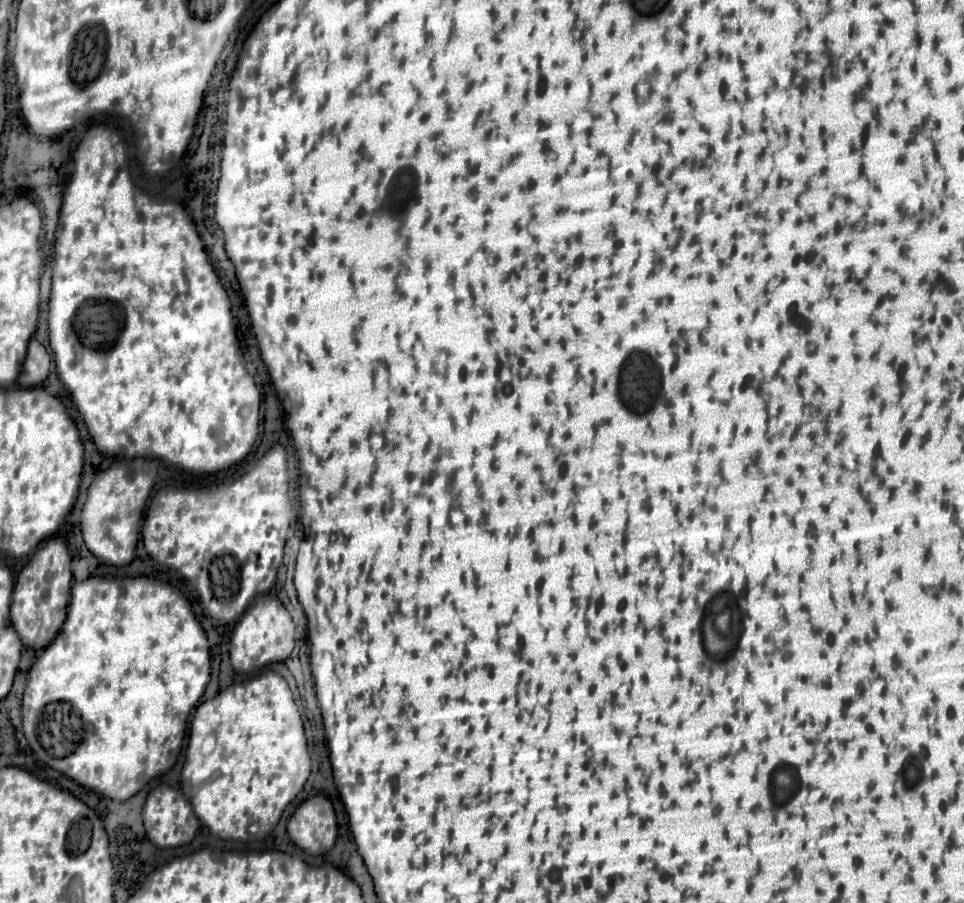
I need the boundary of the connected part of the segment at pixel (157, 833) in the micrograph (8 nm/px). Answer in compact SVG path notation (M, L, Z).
M158 786L148 794L148 800L146 800L144 810L142 810L142 822L144 822L144 830L146 830L148 840L156 848L186 846L194 840L196 830L200 826L196 820L196 814L192 812L192 806L188 804L188 800L184 800L182 792L172 788L172 786Z

